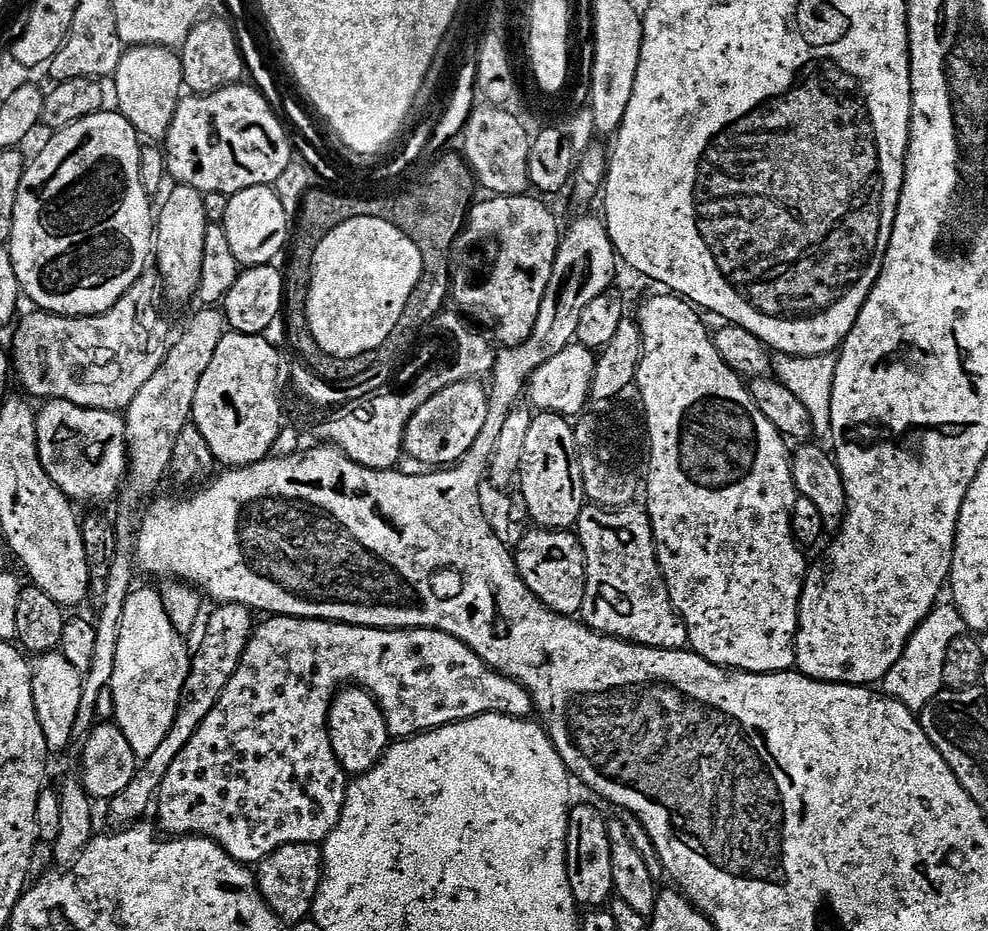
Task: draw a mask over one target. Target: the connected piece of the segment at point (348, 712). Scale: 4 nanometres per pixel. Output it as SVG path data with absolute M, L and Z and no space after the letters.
M344 690L337 695L328 711L328 730L333 754L348 774L369 772L379 764L390 747L390 733L384 712L374 697L363 690Z

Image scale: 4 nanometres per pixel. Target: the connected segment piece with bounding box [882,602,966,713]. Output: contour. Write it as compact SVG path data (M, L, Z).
M941 603L919 624L904 647L904 653L894 662L894 666L884 675L882 687L891 699L902 702L912 712L919 713L935 695L941 693L943 684L943 666L946 664L946 652L952 641L965 635L966 627L962 614L951 603Z

